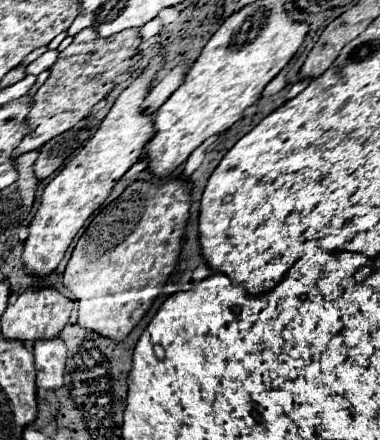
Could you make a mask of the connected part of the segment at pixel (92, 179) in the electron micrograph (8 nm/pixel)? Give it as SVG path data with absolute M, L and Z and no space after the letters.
M156 55L152 59L150 67L146 67L146 71L116 99L114 107L110 109L94 137L80 149L80 153L68 159L64 169L58 171L58 175L44 189L40 209L30 223L28 239L24 243L22 263L26 273L34 277L50 275L60 265L68 245L86 225L90 215L96 213L96 209L108 199L120 177L142 157L146 143L154 135L154 125L152 117L144 115L140 107L150 91L150 83L162 67L162 61L162 55Z

